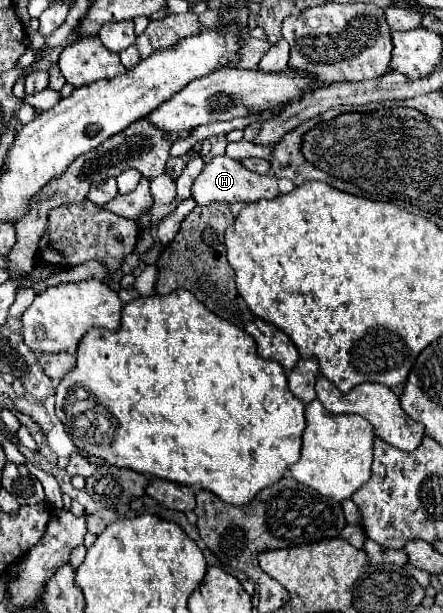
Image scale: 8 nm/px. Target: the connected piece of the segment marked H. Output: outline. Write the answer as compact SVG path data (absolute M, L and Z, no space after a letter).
M215 156L211 158L203 172L193 180L191 186L191 198L197 202L197 206L207 206L211 202L257 202L261 198L275 198L277 192L277 178L275 176L259 176L255 172L249 172L241 166L241 162L231 160L227 156Z

